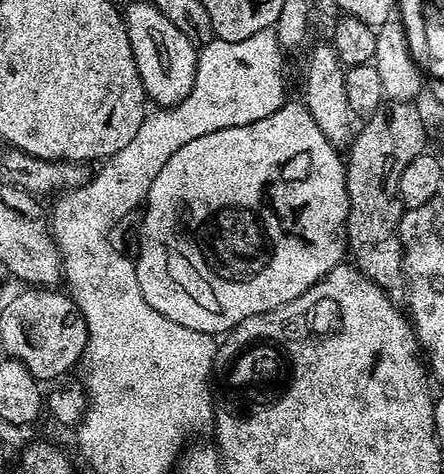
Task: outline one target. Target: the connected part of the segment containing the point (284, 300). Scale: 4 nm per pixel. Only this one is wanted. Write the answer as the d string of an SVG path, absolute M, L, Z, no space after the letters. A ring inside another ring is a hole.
M283 102L282 107L276 109L276 113L272 113L255 123L249 123L243 127L220 129L219 131L213 131L212 133L201 135L192 141L188 141L188 145L176 149L176 153L172 153L172 157L165 159L160 173L156 173L156 181L152 181L152 185L148 189L144 200L144 212L146 211L146 216L142 219L142 232L138 235L138 255L136 254L136 258L134 259L134 268L136 269L136 281L140 281L140 293L144 293L144 301L148 301L148 305L152 305L152 309L156 309L156 313L164 313L164 317L168 317L168 321L176 321L176 325L188 325L188 329L196 329L200 333L208 333L215 337L221 336L223 333L232 330L236 325L240 325L240 321L244 321L244 317L268 313L272 309L288 305L288 301L296 301L296 297L300 297L300 293L304 293L312 285L316 285L316 281L323 279L331 269L343 262L344 256L347 254L346 218L349 215L349 195L348 189L346 188L347 164L344 162L343 156L342 159L338 156L341 155L339 148L333 147L324 137L324 133L320 133L320 125L316 125L316 121L312 121L312 113L307 109L305 102L290 102Z

